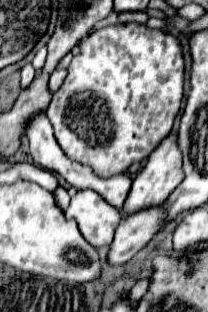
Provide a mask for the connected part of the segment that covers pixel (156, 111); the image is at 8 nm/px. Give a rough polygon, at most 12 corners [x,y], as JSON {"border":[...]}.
{"border":[[79,42],[47,118],[99,176],[143,162],[183,100],[181,44]]}

